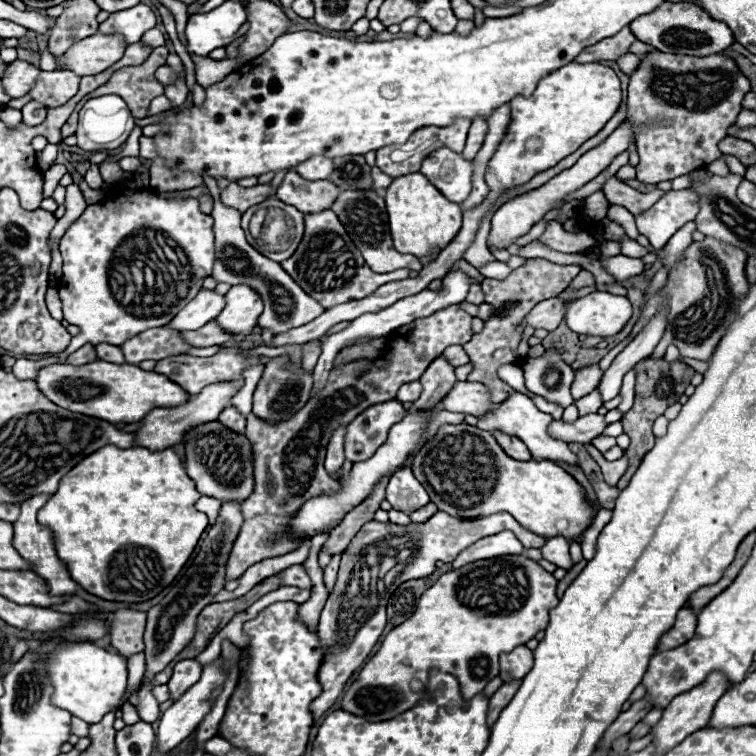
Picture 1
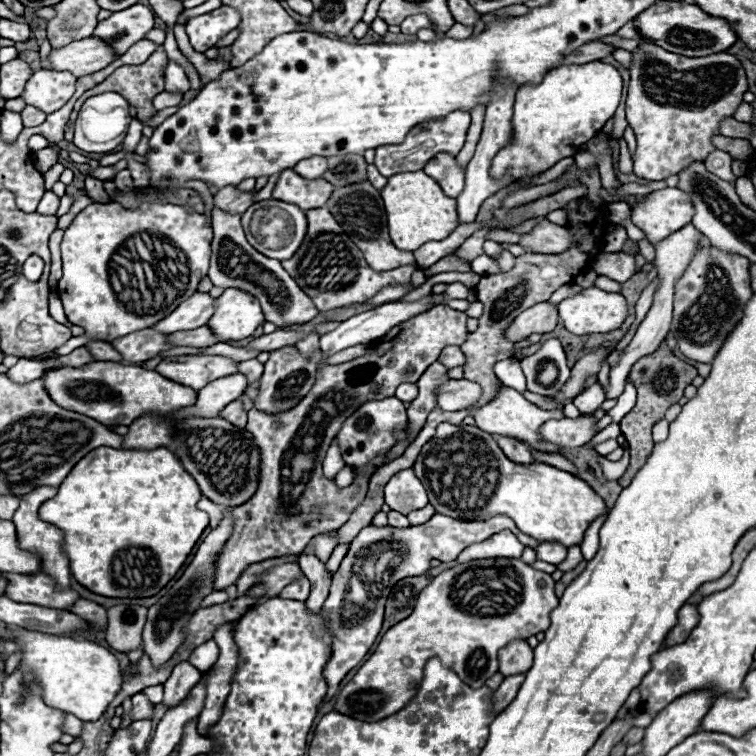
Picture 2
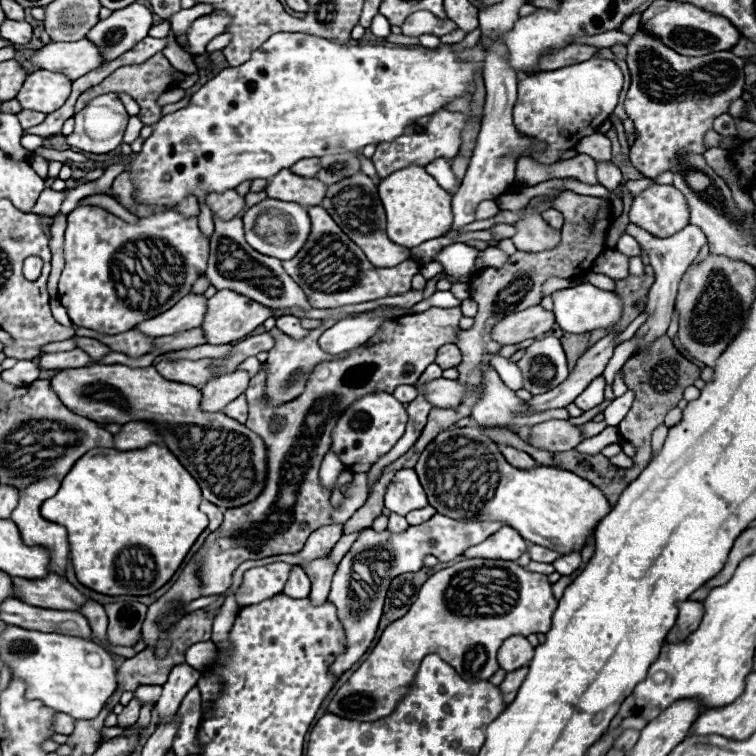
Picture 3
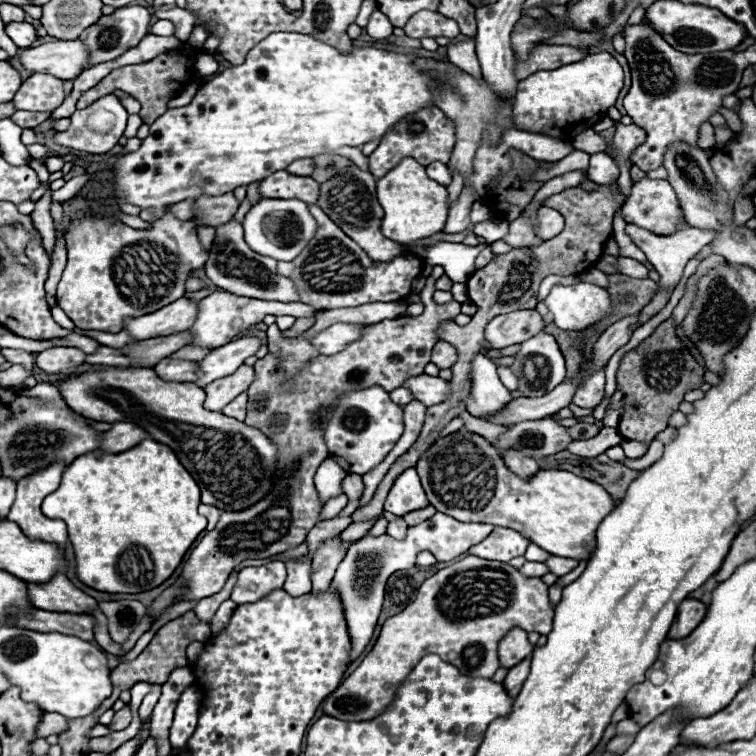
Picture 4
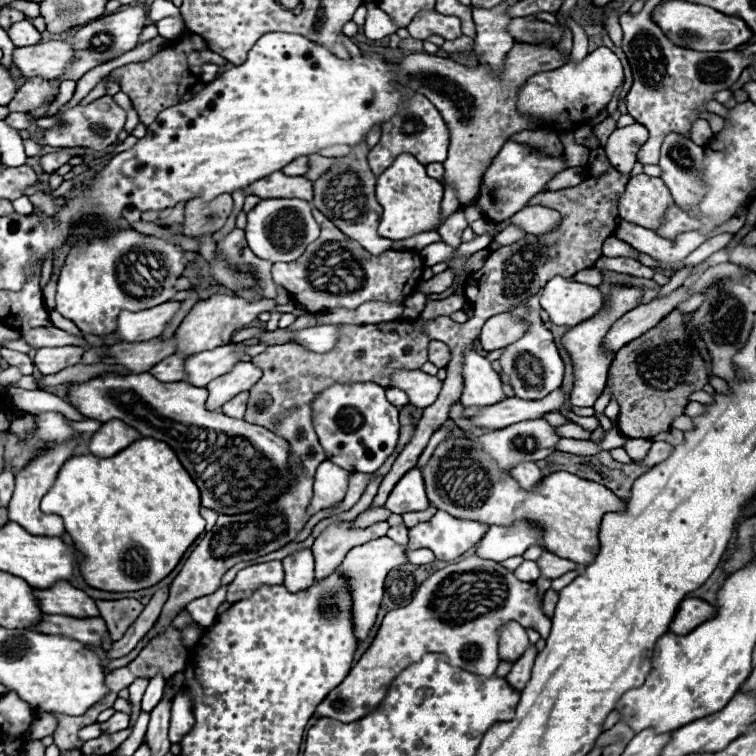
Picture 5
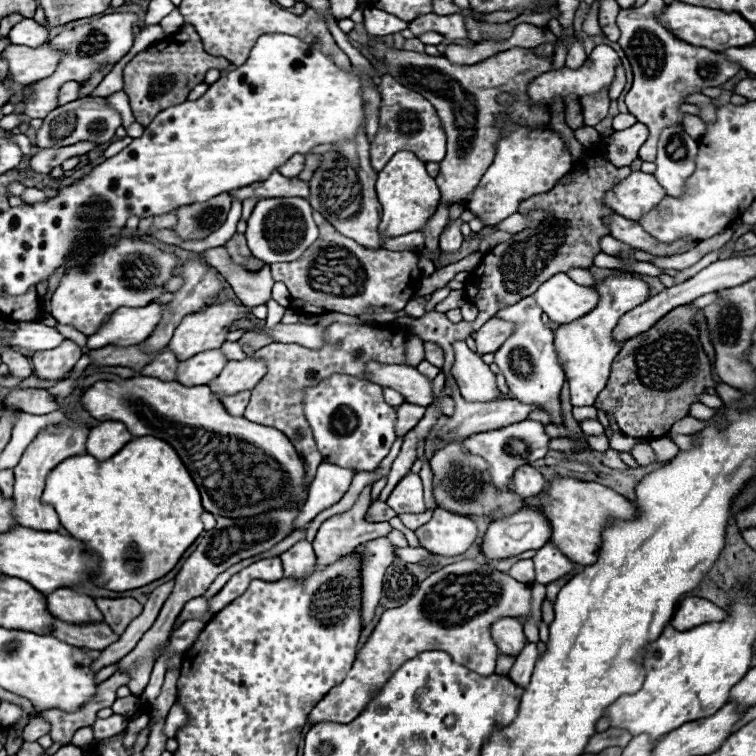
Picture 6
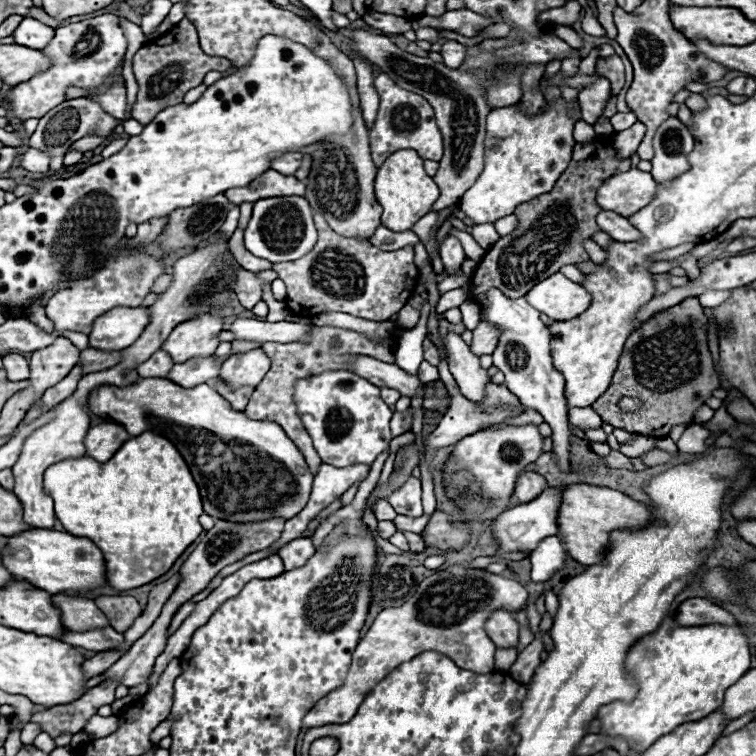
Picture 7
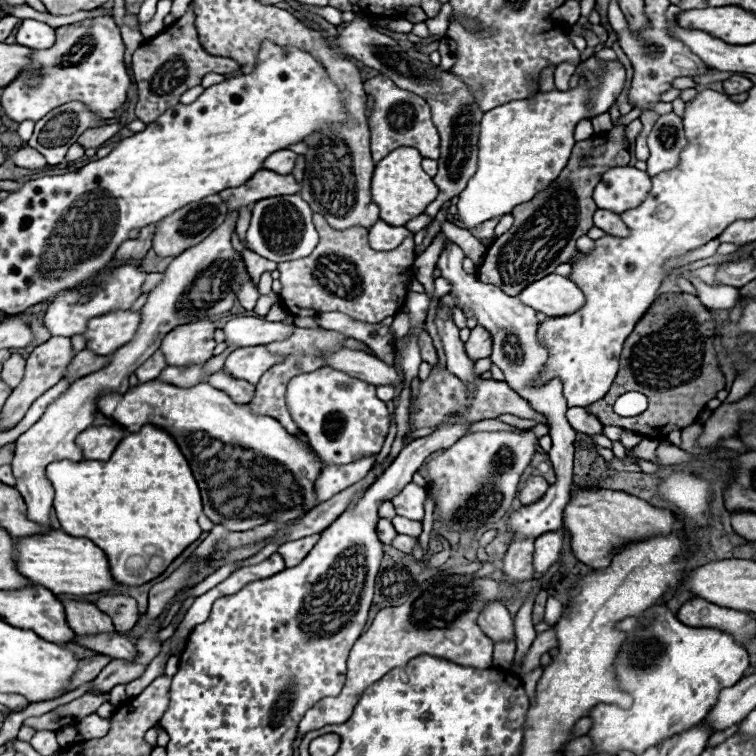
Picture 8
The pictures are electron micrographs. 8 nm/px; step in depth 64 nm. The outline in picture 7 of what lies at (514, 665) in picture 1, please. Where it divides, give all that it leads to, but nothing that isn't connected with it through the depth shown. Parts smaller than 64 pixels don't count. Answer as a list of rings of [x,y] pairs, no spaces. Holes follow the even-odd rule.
[[[506,610],[492,612],[492,616],[484,622],[484,630],[500,648],[518,646],[518,622]]]

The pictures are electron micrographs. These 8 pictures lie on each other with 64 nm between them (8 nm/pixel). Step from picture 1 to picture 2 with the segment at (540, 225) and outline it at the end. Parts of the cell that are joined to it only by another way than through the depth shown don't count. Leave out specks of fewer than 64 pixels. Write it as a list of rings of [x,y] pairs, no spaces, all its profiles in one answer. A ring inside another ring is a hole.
[[[491,229],[487,236],[487,240],[492,240],[497,243],[514,243],[518,244],[520,241],[520,235],[517,233],[512,233],[510,231],[505,231],[502,229]]]

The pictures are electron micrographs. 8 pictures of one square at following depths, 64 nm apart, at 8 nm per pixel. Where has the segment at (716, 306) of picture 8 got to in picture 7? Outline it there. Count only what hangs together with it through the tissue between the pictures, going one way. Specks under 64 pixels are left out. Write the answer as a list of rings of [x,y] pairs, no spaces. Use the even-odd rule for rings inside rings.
[[[706,290],[704,294],[700,294],[700,304],[704,308],[716,308],[720,304],[724,304],[730,298],[732,290]]]

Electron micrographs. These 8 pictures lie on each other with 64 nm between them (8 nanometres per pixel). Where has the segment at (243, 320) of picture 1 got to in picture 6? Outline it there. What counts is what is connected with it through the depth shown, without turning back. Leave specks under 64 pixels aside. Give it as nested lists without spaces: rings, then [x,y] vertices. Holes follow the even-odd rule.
[[[218,300],[216,304],[206,306],[202,312],[186,316],[176,328],[168,350],[174,352],[182,362],[188,360],[188,356],[196,356],[196,352],[220,348],[226,342],[228,326],[250,310],[252,308],[236,306],[230,300]]]

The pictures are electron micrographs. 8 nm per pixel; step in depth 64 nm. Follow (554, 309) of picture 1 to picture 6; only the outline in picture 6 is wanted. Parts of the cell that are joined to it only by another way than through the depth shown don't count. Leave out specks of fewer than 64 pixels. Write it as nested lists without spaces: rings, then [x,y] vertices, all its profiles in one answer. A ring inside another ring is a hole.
[[[490,318],[480,330],[474,332],[476,352],[478,354],[492,354],[492,352],[496,352],[496,348],[500,348],[500,344],[504,344],[504,340],[512,334],[512,330],[514,330],[514,326],[510,322]]]

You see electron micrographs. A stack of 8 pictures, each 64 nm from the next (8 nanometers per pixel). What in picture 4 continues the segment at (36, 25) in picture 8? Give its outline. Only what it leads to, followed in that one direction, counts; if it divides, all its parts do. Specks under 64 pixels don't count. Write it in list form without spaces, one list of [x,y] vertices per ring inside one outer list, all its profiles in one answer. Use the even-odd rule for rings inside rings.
[[[10,22],[10,24],[6,24],[6,34],[14,40],[14,44],[18,48],[28,48],[38,38],[34,26],[28,24],[28,22]]]

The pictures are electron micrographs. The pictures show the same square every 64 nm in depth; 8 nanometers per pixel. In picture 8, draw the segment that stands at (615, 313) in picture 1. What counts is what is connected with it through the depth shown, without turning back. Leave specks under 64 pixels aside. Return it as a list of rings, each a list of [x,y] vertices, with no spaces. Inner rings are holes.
[[[548,274],[542,280],[532,282],[516,298],[520,298],[522,304],[536,308],[536,312],[544,312],[546,316],[570,314],[584,304],[582,290],[572,280],[558,274]]]

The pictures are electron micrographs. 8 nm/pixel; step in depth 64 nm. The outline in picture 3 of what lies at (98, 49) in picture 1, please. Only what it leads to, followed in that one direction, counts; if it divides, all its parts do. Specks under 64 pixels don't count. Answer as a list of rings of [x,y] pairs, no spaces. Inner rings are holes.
[[[86,38],[76,42],[50,42],[38,48],[30,56],[30,62],[40,70],[64,74],[70,80],[76,80],[104,64],[104,60],[100,60],[98,48]]]

